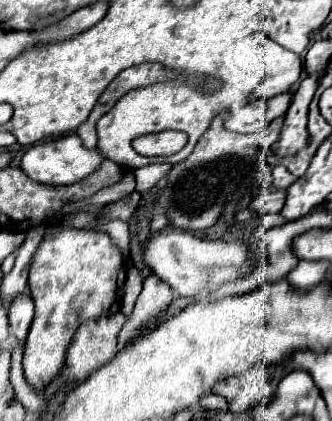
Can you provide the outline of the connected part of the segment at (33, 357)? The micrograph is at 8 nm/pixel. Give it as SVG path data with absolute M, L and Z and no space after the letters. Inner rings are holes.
M48 225L48 233L34 253L28 277L28 289L34 299L34 319L26 337L24 377L30 387L42 395L44 387L60 375L66 365L68 345L78 327L90 319L108 315L118 297L118 279L126 281L126 269L120 251L112 245L108 233L76 231Z

